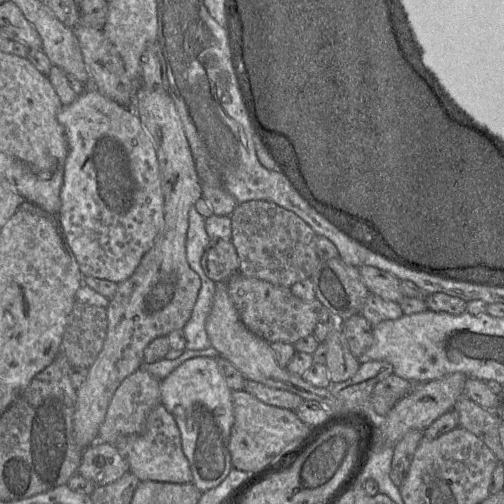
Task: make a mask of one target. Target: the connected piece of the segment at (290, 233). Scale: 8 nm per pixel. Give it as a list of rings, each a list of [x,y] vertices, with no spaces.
[[[252,200],[238,204],[230,217],[231,242],[235,246],[239,258],[238,273],[286,288],[312,276],[319,263],[316,254],[316,237],[318,235],[296,214],[270,201]]]

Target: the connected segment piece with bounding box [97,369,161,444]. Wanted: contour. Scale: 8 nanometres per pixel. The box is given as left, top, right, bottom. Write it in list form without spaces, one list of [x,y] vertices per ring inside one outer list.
[[[138,369],[126,377],[111,399],[99,428],[97,441],[114,444],[124,435],[142,433],[145,429],[147,415],[154,406],[161,403],[160,381],[143,369]]]

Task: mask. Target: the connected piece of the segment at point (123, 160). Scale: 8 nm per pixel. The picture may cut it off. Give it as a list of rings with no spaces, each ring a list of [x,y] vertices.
[[[86,87],[74,102],[63,106],[57,114],[57,121],[65,130],[68,144],[68,155],[65,162],[63,185],[60,192],[61,207],[57,218],[83,277],[105,279],[119,284],[135,272],[142,257],[152,247],[155,238],[163,226],[164,195],[155,146],[133,108],[117,104],[92,87]]]

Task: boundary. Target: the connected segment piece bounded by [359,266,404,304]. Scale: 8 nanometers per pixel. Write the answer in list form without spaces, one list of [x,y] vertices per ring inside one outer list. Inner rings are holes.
[[[361,266],[359,272],[370,293],[400,304],[404,295],[398,278],[372,266]]]

